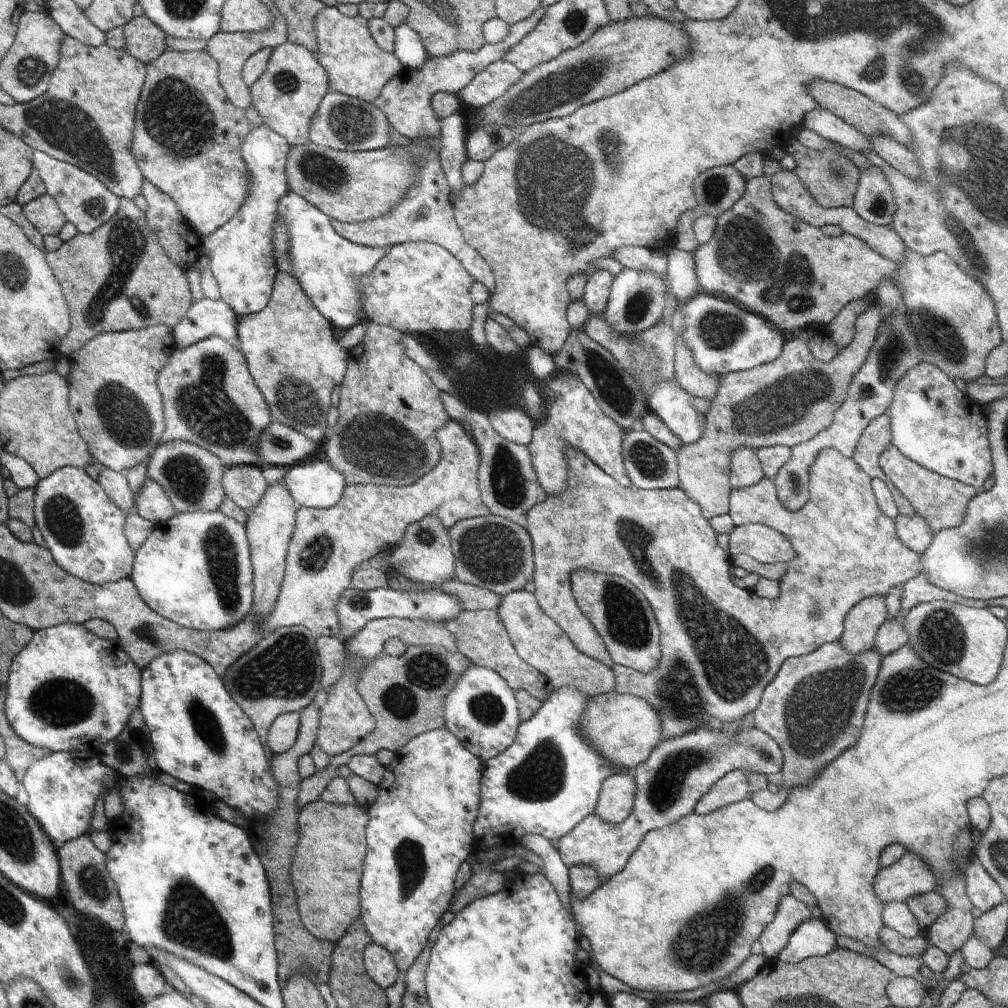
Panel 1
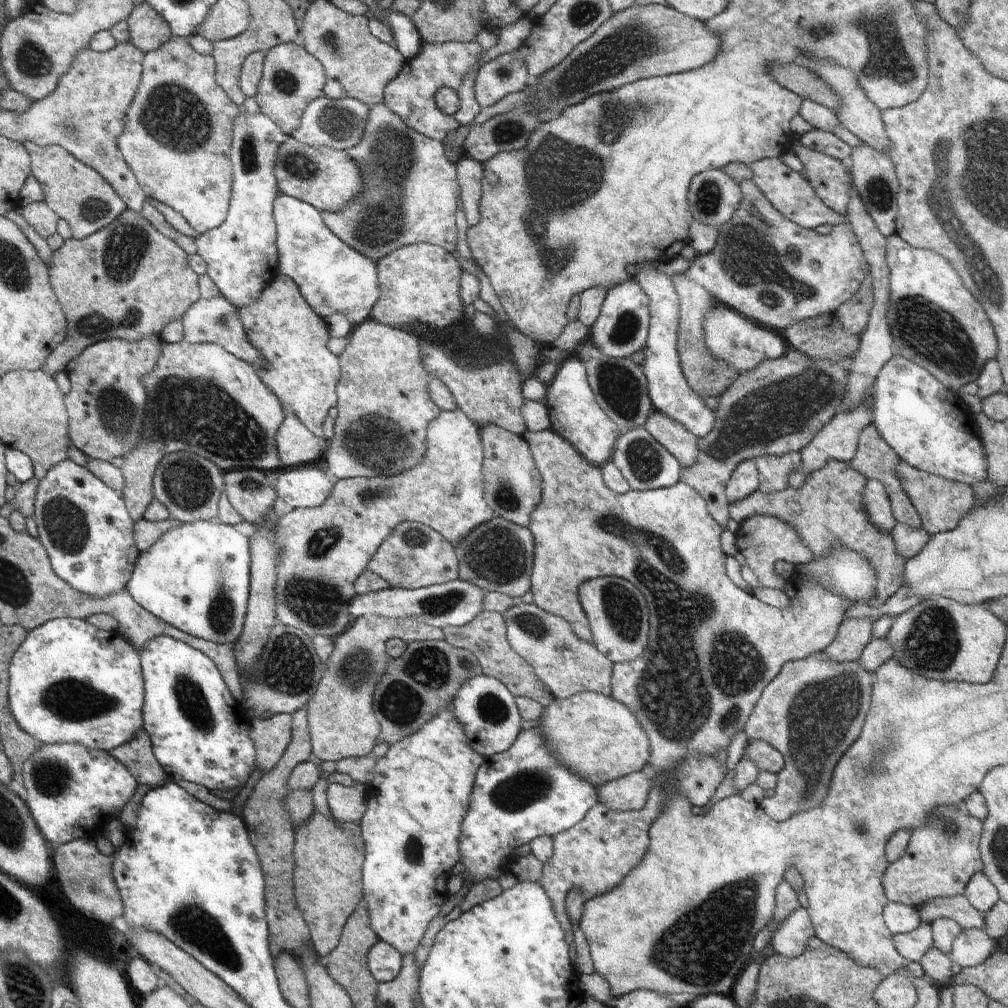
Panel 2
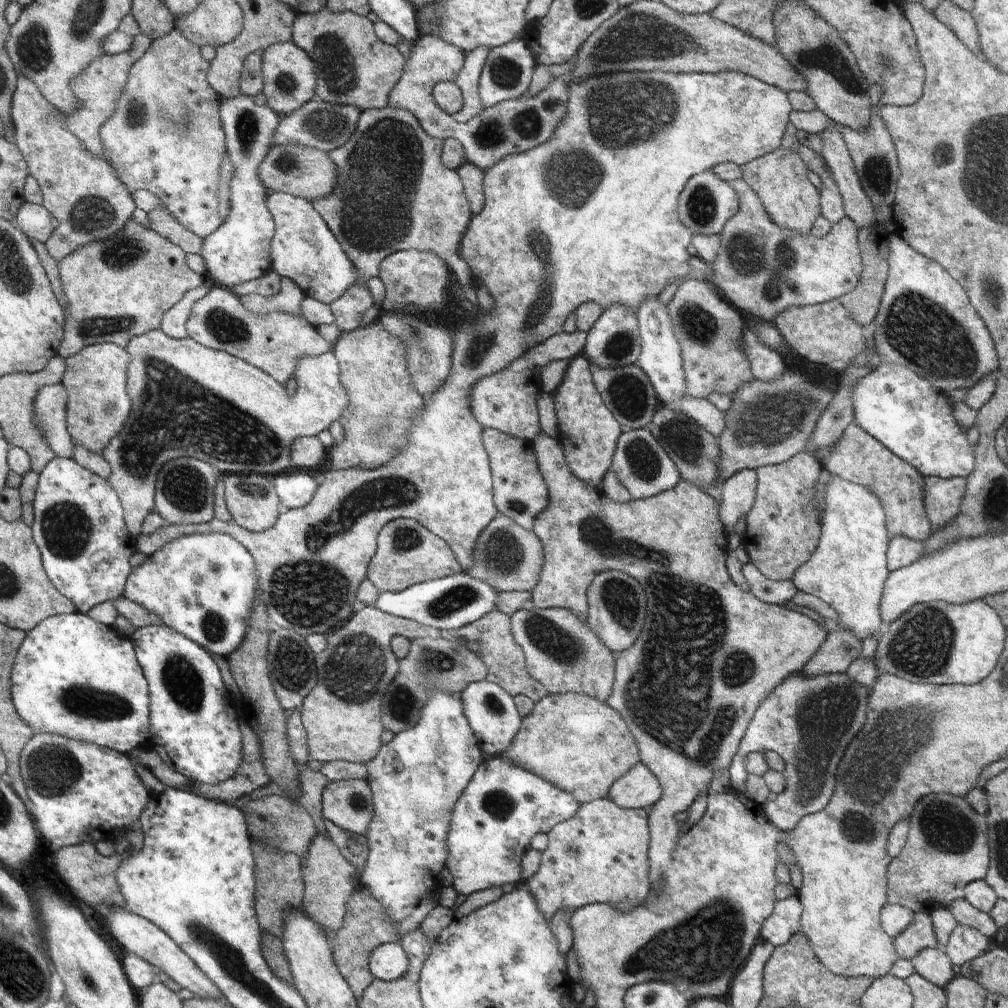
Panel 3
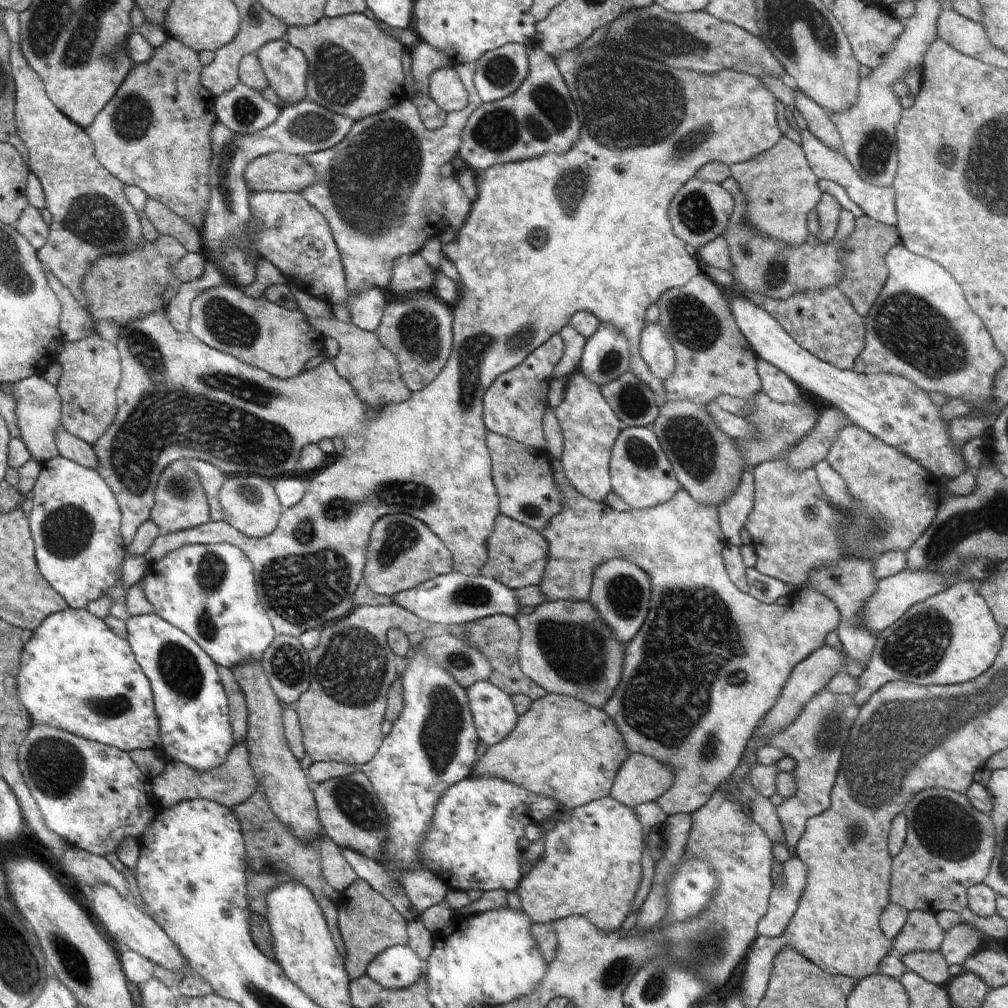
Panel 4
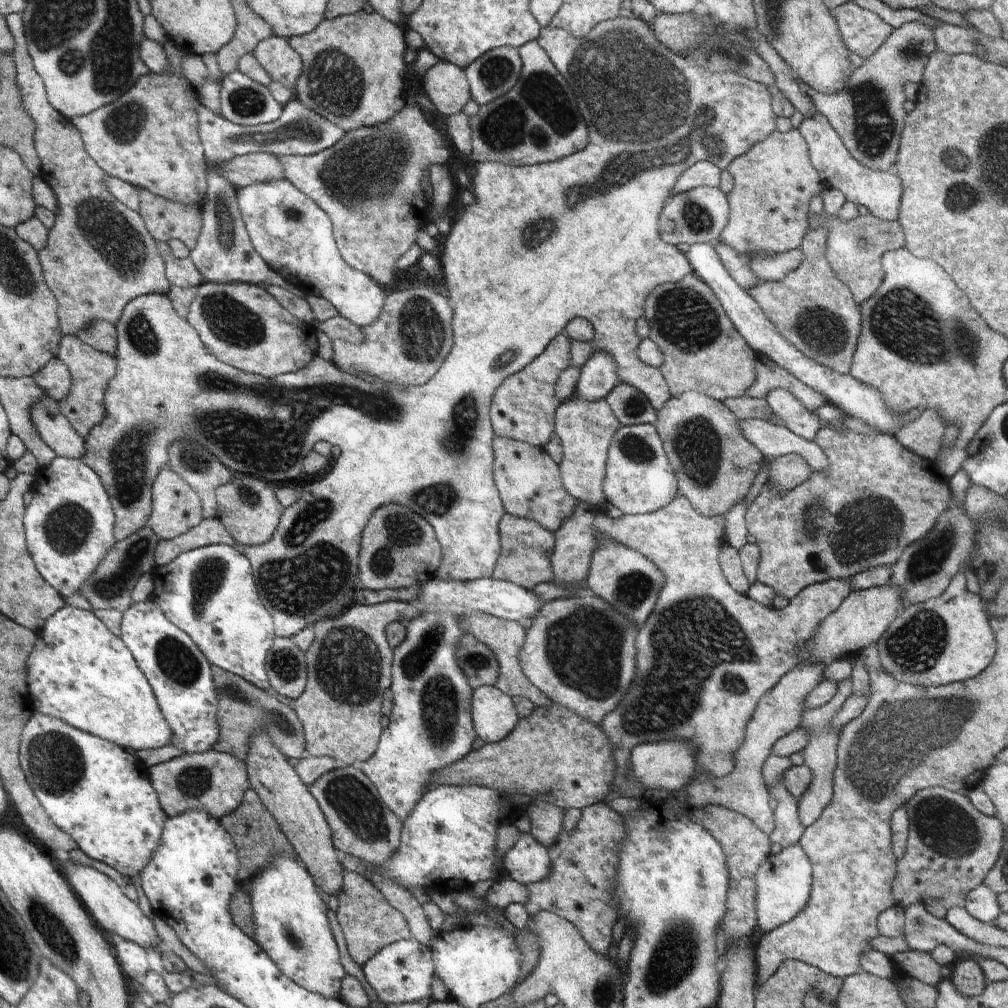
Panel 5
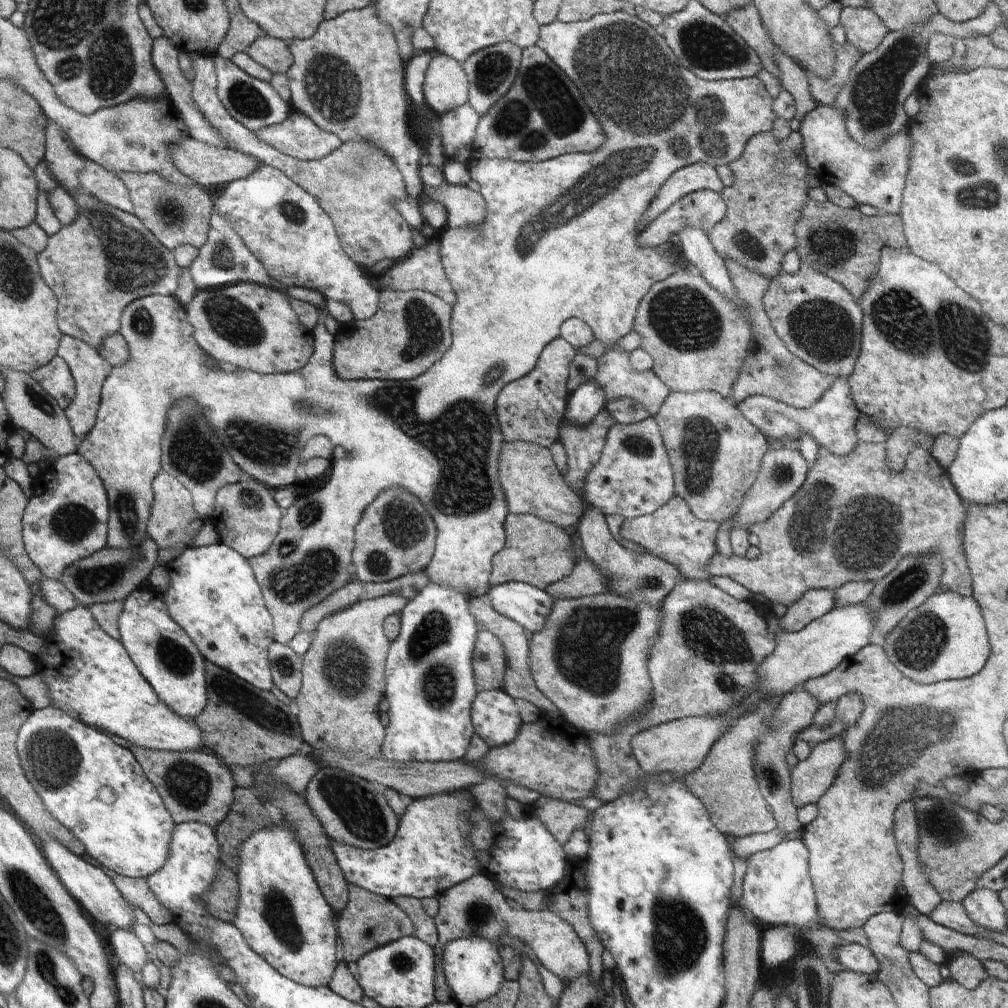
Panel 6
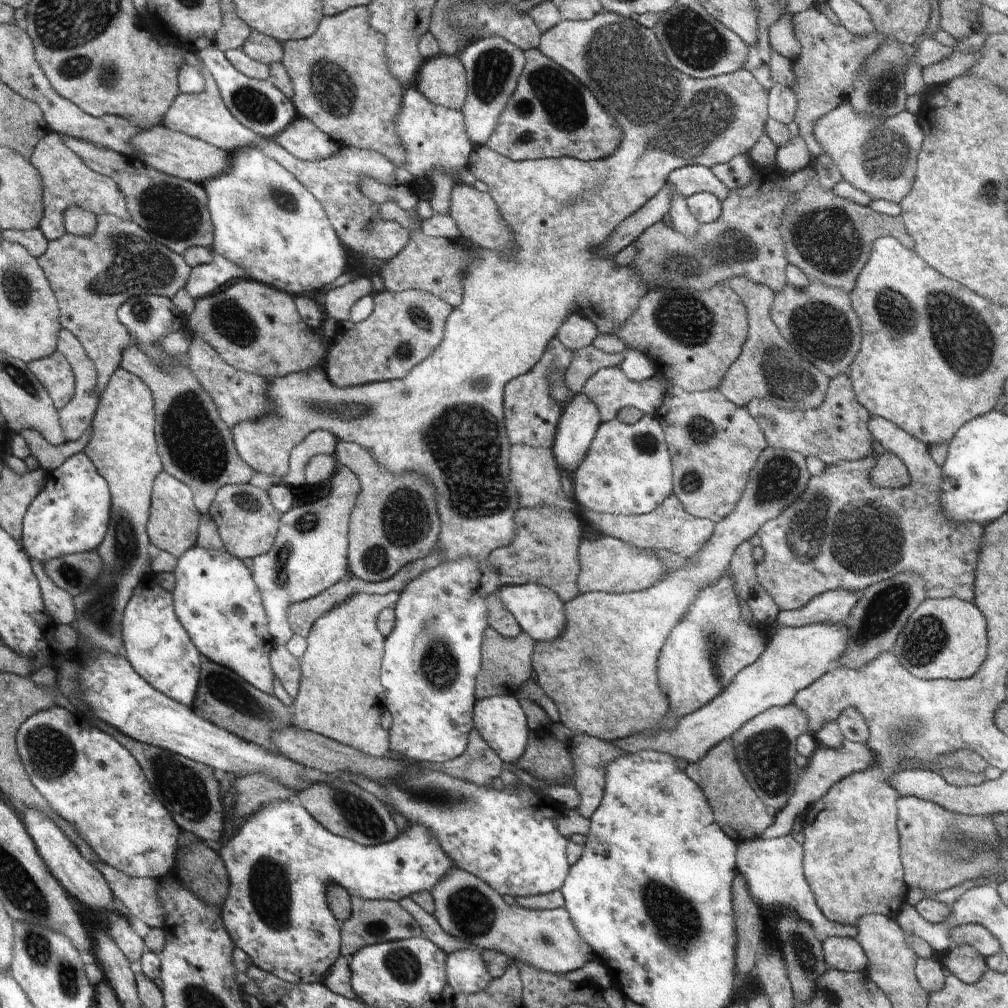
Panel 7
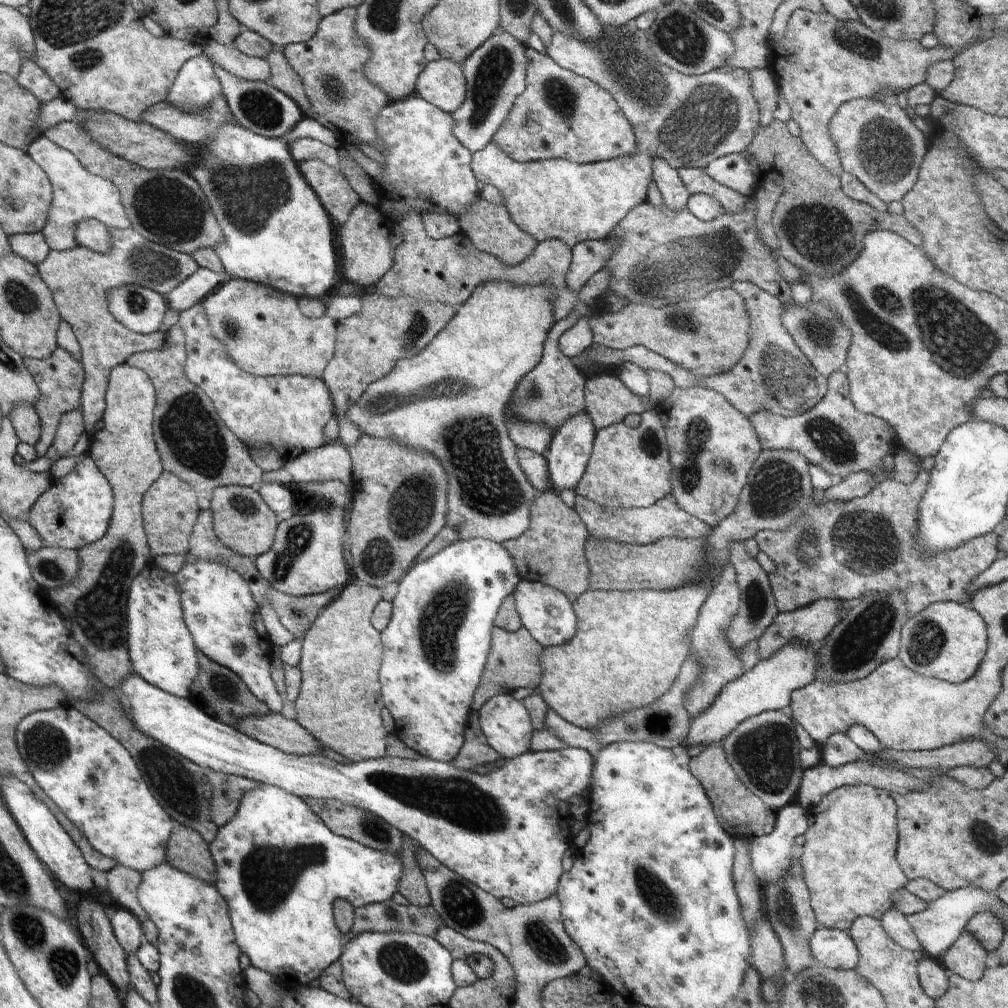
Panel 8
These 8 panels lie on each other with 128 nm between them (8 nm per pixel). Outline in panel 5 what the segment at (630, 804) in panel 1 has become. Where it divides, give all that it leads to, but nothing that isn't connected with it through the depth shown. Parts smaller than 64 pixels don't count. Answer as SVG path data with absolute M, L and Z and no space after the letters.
M680 741L650 742L643 745L636 745L631 750L630 776L648 788L666 788L666 790L678 790L690 783L694 778L696 750L688 743Z

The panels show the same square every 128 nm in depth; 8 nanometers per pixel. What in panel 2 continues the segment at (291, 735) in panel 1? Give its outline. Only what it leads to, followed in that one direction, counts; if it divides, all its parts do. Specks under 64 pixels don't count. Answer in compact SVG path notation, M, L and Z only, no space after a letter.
M287 713L272 715L268 718L249 718L248 738L254 744L256 757L254 772L270 772L284 755L292 733L292 716Z

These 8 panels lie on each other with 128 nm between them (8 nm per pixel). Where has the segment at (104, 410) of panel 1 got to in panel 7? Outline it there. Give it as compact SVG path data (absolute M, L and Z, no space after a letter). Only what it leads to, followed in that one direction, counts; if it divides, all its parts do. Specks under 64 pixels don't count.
M60 329L57 336L57 351L66 357L75 376L75 393L72 400L58 411L59 421L67 441L78 440L84 432L91 428L93 416L97 409L97 370L92 360L88 358L82 343L69 330Z

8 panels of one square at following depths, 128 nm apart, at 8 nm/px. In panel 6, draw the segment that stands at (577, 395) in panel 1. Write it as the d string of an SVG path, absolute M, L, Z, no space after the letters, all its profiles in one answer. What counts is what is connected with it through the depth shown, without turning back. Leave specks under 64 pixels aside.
M606 408L602 409L587 425L573 425L566 421L560 423L558 434L559 441L563 445L566 456L566 467L562 468L562 476L566 484L582 499L584 500L584 485L589 471L600 460L602 449L605 447L607 434L610 427L616 423L612 415Z

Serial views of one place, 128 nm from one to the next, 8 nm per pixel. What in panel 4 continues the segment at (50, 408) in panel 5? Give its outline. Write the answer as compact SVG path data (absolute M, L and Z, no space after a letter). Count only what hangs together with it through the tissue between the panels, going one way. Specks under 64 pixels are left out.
M62 426L57 428L55 439L59 454L64 458L77 462L84 468L92 470L97 468L99 460L94 449L87 442L76 438Z

